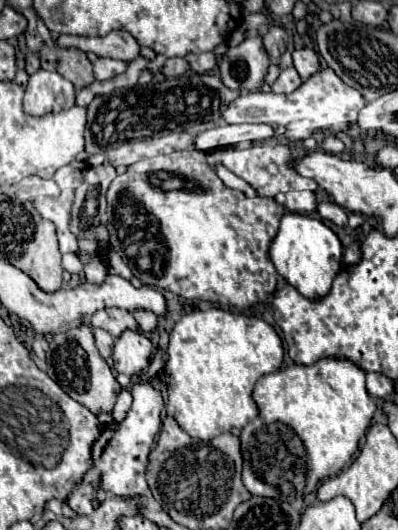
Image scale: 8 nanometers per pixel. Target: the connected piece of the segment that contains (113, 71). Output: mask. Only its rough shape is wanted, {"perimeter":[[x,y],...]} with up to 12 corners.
{"perimeter":[[97,58],[95,80],[109,80],[127,70],[127,62]]}

